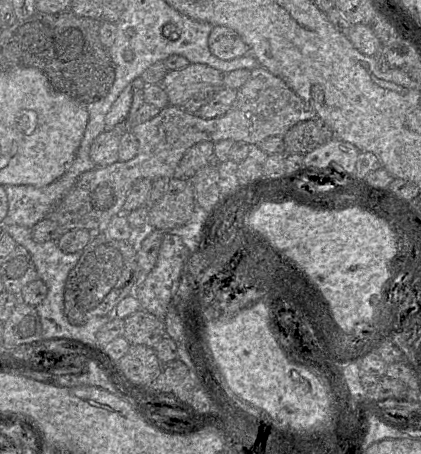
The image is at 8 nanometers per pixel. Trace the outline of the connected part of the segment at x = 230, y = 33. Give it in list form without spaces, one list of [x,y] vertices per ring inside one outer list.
[[[216,25],[213,26],[208,46],[210,52],[222,60],[232,60],[243,56],[251,56],[251,50],[234,30]]]

